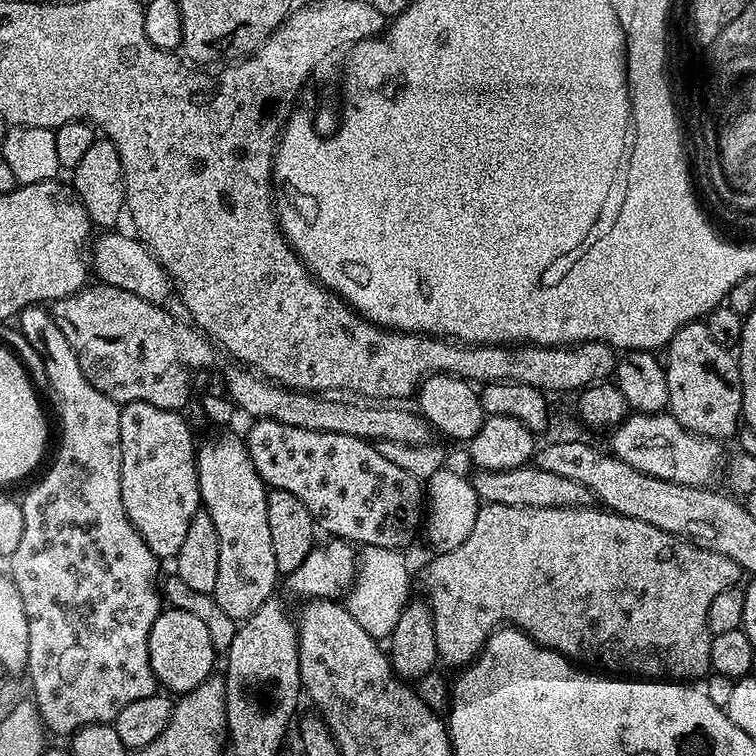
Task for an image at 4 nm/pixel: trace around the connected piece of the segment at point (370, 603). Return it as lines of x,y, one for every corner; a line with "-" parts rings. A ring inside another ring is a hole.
365,545
358,558
356,580
346,596
348,613
362,626
362,630
366,630
377,640
391,637
391,632
398,624
401,612
410,598
410,576
403,556
399,549

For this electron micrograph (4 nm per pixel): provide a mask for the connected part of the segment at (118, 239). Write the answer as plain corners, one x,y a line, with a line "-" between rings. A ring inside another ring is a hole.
104,230
99,235
90,244
90,268
99,283
130,290
130,294
138,294
138,298
151,304
164,306
169,303
168,299
173,299
172,279
140,239
132,234
123,236
120,230

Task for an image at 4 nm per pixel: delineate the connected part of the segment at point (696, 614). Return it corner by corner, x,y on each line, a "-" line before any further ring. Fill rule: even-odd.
481,503
477,510
474,528
467,535
466,540
457,549
450,550
449,553
433,555
431,559
432,561
424,568
425,594
423,595
426,597
428,609
432,612
436,655
443,663
445,660
448,664
456,664
455,666
471,664
476,655
484,649
484,644
491,638
492,633
505,624
521,628
535,644
561,652
573,662
595,666
608,674
623,674
628,678
647,678
665,682
700,682
712,672
710,646
713,635
708,625
710,602
714,602
714,598
722,594
722,590
737,587
741,583
740,576
742,577
742,569
738,566
738,562
734,562
734,558
726,558
726,554
700,548
685,537
675,536
666,530
658,530
658,526
650,526
650,522
620,516
617,512
607,511
600,506
523,508
522,506

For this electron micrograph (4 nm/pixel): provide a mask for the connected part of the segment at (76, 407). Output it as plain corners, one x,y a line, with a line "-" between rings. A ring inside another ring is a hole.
33,306
23,308
18,317
20,332
24,335
24,340
36,351
38,359
44,363
44,376
48,379
48,388
52,391
52,400
56,403
56,412
60,415
60,449
56,452
56,457
52,460
52,465
48,468
48,473
22,496
20,505
22,506
22,538
18,542
18,550
10,557
10,575
14,586
18,586
18,594
22,594
22,606
26,610
26,626
30,626
30,650
28,651
28,666
26,669
26,679
30,685
31,699
34,701
37,712
43,727
49,733
57,732
65,738
71,737
80,728
88,727
91,724
111,725
122,714
125,706
130,706
130,702
138,702
138,698
150,698
157,695
158,685
156,675
150,666
150,650
148,649
148,639
150,638
150,626
158,618
162,611
162,592
158,587
161,579
161,561
146,546
142,534
130,522
126,514
126,506
122,506
122,438
120,437
120,409
121,405
115,404
102,390
98,390
82,374
82,366
78,362
78,354
70,342
66,342
66,334
58,330
58,322
53,318
51,311
44,306

